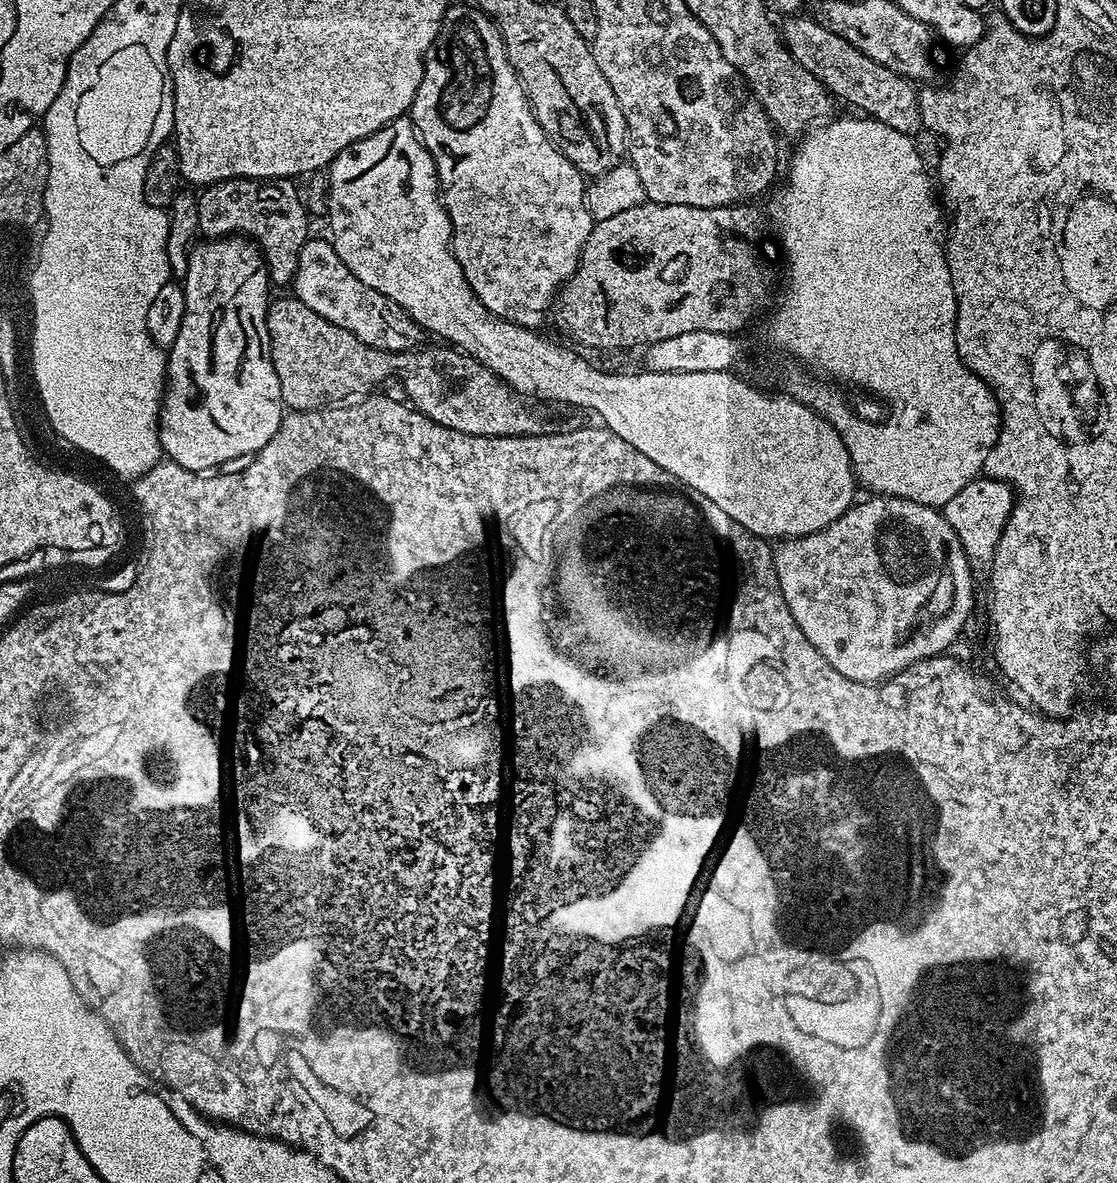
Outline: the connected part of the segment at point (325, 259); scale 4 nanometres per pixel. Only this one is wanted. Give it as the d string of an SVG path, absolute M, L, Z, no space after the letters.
M309 238L298 254L298 270L290 285L294 296L310 306L315 313L334 325L340 326L360 338L366 346L375 350L411 350L417 347L418 325L390 298L367 285L363 275L352 272L339 258L335 248L327 239Z

